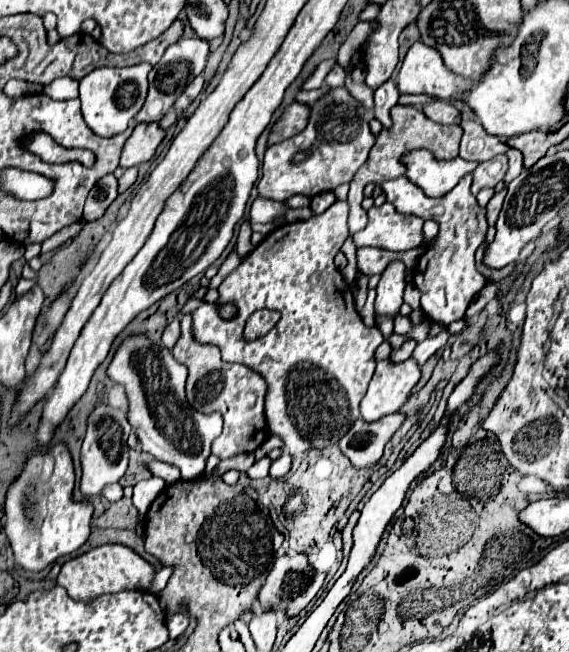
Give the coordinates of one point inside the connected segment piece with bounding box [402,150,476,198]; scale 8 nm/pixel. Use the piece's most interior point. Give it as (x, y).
(436, 177)

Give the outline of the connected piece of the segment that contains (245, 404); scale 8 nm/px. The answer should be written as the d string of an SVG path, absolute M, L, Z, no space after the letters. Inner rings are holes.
M192 314L182 316L180 326L182 334L172 354L180 364L188 368L186 396L198 412L208 414L218 410L224 416L224 432L213 441L212 454L226 460L230 456L234 458L238 454L254 452L268 438L268 422L264 412L264 398L268 394L266 380L248 366L234 366L232 362L224 362L218 346L200 344L192 332Z

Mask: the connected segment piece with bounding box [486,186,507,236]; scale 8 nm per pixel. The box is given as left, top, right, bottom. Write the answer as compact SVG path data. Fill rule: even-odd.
M505 186L505 188L502 191L496 192L486 206L488 219L490 221L487 234L488 232L490 232L490 228L494 228L494 236L495 236L496 228L493 222L495 222L496 221L495 219L498 218L498 215L501 211L501 207L503 205L506 193L507 193L507 186ZM489 214L493 214L493 216L492 215L489 216Z

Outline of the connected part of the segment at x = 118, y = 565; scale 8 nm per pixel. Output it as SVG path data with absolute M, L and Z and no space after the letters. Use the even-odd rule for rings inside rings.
M102 544L78 558L64 562L58 574L58 586L66 588L70 598L80 602L90 602L102 594L116 594L124 590L148 592L152 590L154 576L156 568L150 562L146 562L142 556L138 556L132 548L124 544Z

